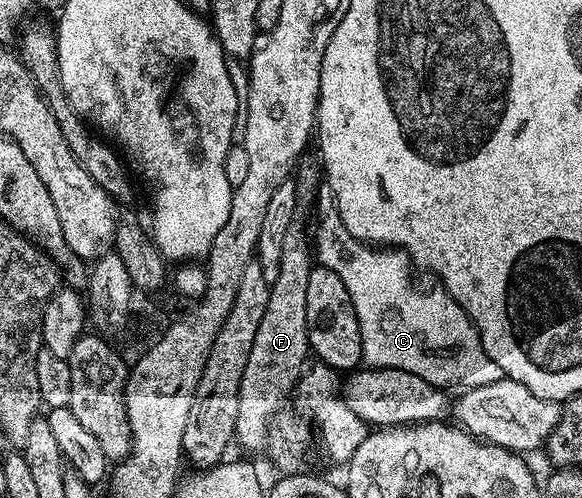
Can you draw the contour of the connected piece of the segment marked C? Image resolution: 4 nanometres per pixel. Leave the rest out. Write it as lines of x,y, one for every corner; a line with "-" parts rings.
326,183
320,184
319,196
313,209
314,212
319,212
315,233
313,229
314,256
322,268
333,271
333,275
337,275
341,283
345,283
345,291
349,291
349,299
353,299
353,311
357,311
357,323
361,327
363,361
368,366
409,371
413,375
421,375
421,379
425,379
430,385
463,385
459,387
464,390
504,380
501,367
497,367
497,363
493,363
493,359
489,359
489,355
483,350
479,331
467,317
467,312
442,287
422,293
411,278
411,258
402,249
372,247
353,239
353,235
345,231
345,223
341,223
341,215
335,206
335,196

